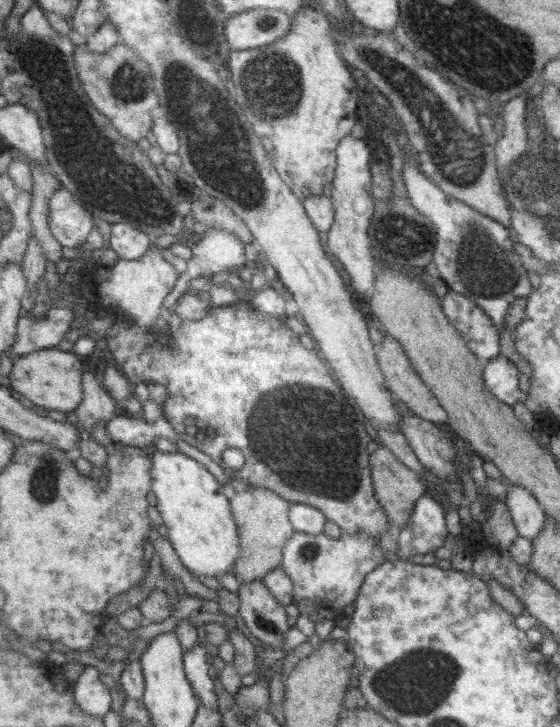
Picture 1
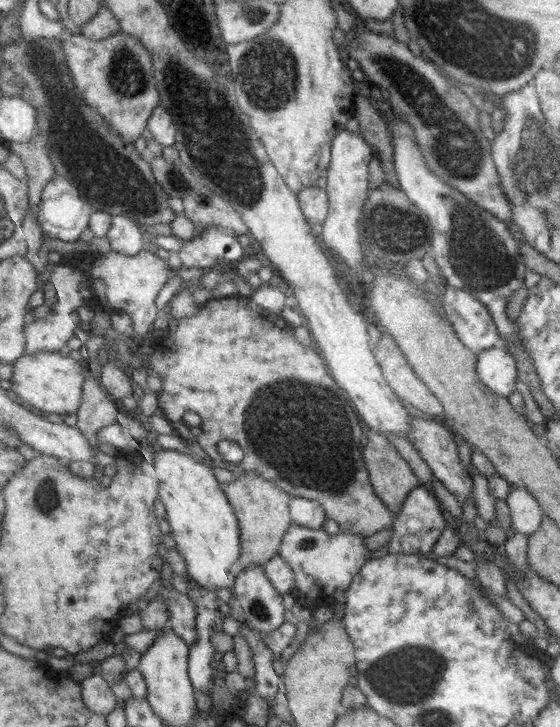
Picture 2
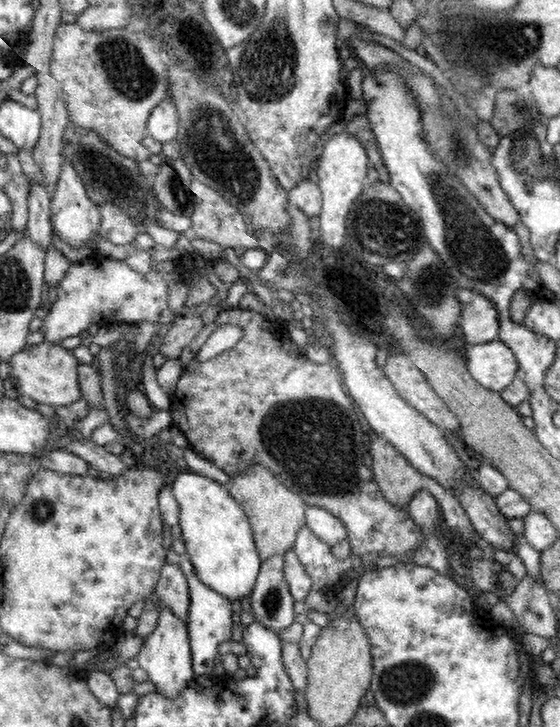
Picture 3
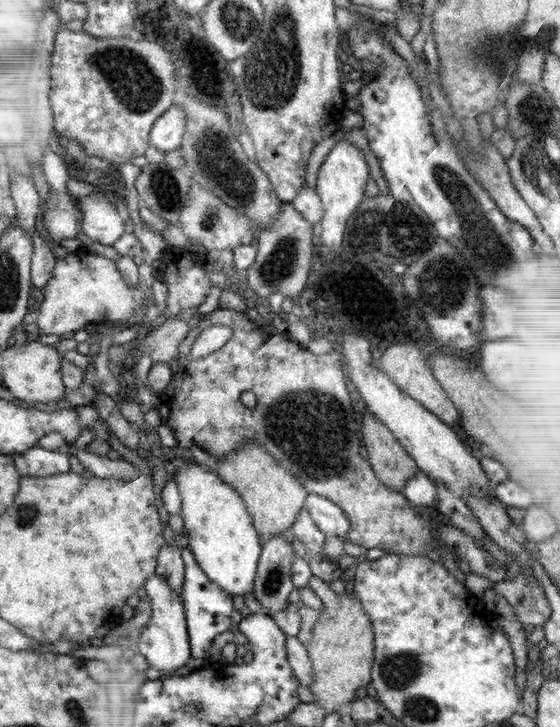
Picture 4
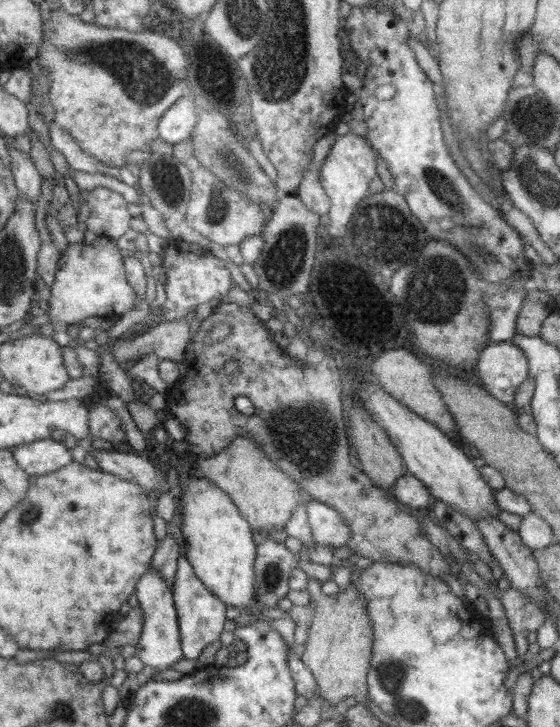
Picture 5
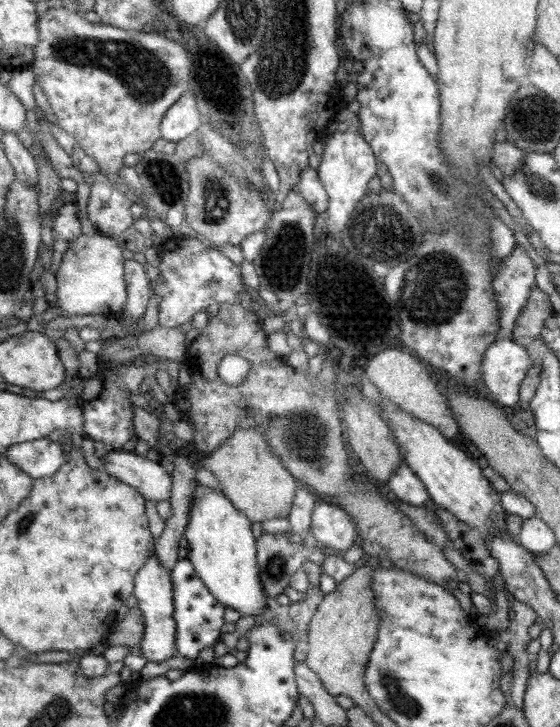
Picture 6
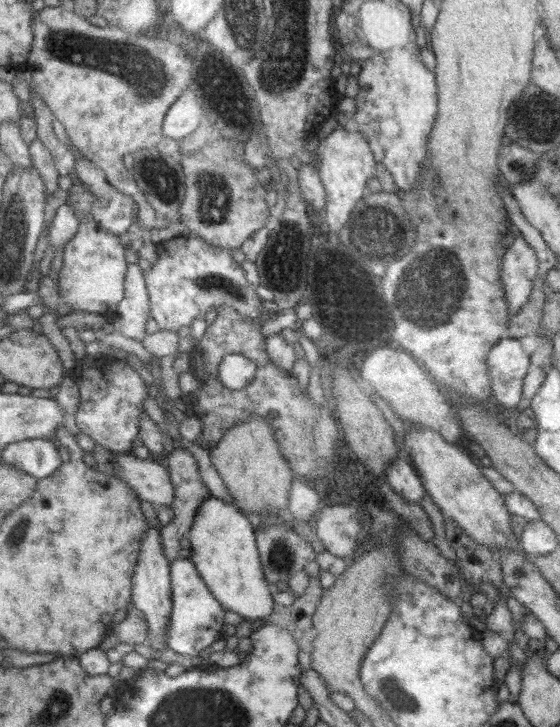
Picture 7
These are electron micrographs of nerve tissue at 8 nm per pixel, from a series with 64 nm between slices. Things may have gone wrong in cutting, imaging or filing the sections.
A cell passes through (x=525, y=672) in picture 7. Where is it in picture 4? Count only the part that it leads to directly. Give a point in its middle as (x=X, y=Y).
(x=559, y=712)

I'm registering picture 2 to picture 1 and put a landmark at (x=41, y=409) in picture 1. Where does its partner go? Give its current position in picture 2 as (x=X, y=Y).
(x=45, y=415)

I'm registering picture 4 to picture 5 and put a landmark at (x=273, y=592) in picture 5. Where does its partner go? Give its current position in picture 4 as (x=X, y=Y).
(x=279, y=586)

